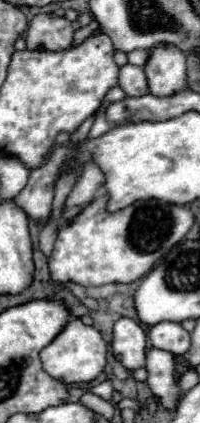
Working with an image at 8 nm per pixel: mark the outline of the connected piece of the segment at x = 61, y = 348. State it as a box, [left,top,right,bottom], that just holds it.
[41,317,107,383]

